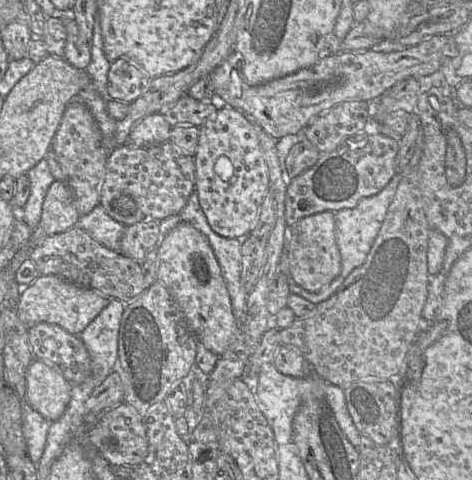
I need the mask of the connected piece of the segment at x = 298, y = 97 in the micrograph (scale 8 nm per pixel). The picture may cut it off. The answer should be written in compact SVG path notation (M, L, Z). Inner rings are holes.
M448 32L432 36L414 46L392 52L359 49L355 51L343 50L330 55L323 54L314 65L308 68L300 69L260 85L250 85L245 81L240 70L240 63L238 64L237 61L237 55L231 53L226 60L212 71L210 78L220 103L240 110L277 140L288 134L302 132L316 117L339 103L349 100L371 102L377 99L386 89L406 78L428 76L436 72L440 69L443 58L451 51L454 33Z

